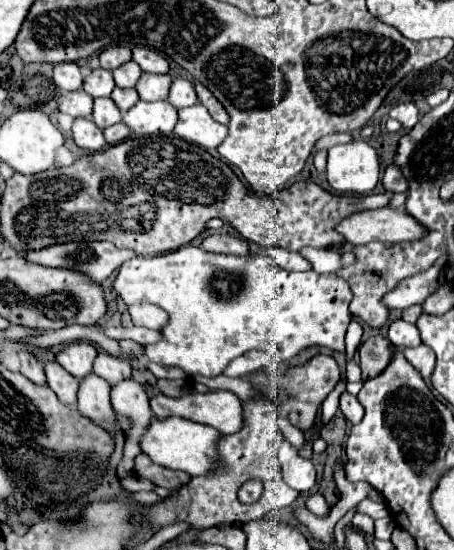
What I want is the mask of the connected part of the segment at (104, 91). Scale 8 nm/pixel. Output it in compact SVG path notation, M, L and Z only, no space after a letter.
M98 68L94 70L90 76L84 78L84 90L92 96L92 98L98 98L98 96L110 96L110 92L114 90L114 78L112 78L112 72L110 70L104 70L104 68Z

